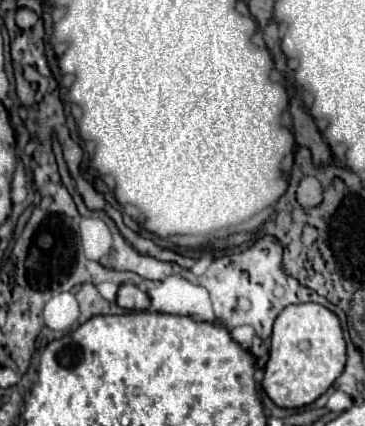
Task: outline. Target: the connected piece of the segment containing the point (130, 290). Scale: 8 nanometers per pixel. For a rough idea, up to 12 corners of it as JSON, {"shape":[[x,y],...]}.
{"shape":[[124,283],[116,303],[122,309],[146,311],[150,297],[136,285]]}

